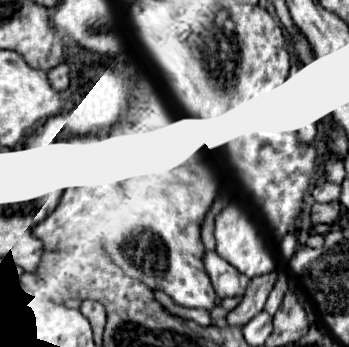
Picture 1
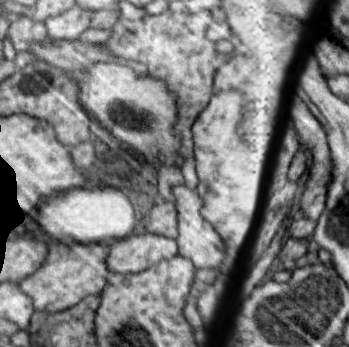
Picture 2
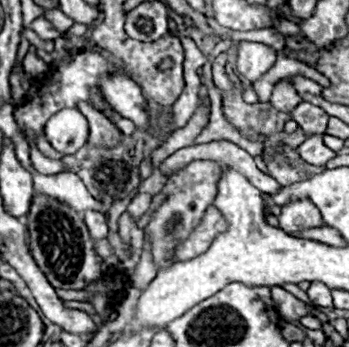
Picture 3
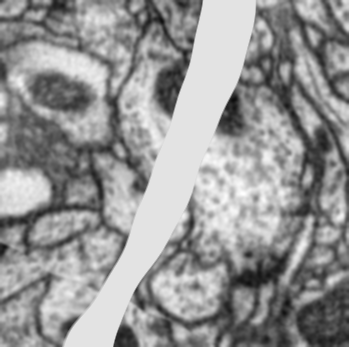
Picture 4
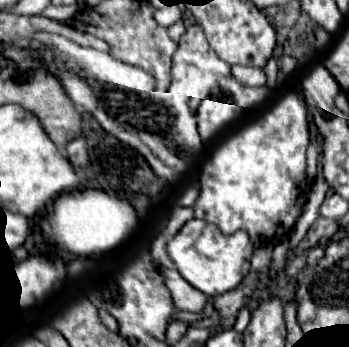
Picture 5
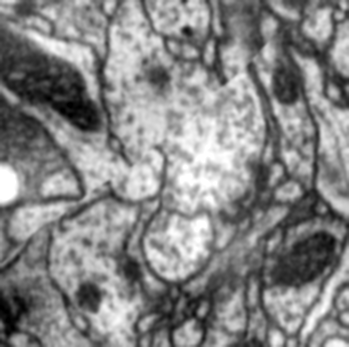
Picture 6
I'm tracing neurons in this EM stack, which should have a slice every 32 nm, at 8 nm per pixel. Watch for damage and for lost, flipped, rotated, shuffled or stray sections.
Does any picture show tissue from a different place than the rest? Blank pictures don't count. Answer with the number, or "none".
3

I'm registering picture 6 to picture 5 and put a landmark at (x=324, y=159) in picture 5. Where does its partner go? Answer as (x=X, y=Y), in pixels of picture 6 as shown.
(x=283, y=142)

